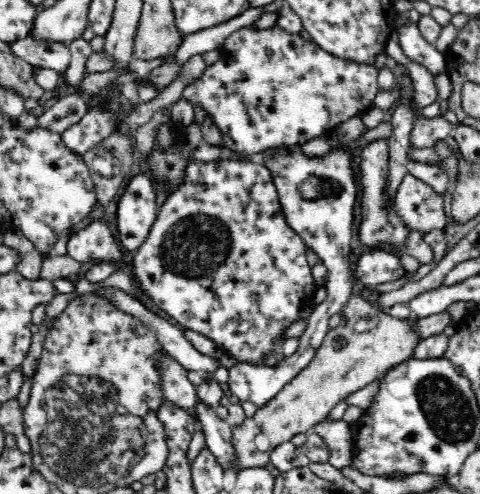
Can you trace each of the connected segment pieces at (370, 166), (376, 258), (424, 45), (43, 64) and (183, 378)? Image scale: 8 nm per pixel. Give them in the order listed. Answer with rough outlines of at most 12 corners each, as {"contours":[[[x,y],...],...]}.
{"contours":[[[387,139],[360,152],[359,240],[398,250],[408,240],[386,195]],[[372,249],[354,262],[359,287],[398,280],[400,254]],[[417,24],[396,30],[403,53],[428,72],[445,72],[447,55]],[[31,33],[8,45],[34,68],[65,72],[66,44],[37,40]],[[158,352],[166,400],[196,415],[198,394],[186,370]]]}

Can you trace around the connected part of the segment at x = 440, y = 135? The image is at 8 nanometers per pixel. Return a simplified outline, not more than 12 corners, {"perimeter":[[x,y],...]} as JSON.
{"perimeter":[[439,115],[414,122],[410,144],[433,148],[457,126]]}

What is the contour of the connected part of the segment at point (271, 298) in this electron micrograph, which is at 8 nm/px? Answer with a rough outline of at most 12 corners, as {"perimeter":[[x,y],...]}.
{"perimeter":[[194,160],[128,260],[236,361],[319,288],[269,168]]}

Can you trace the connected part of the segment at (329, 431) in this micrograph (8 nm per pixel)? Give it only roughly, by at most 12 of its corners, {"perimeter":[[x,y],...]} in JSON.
{"perimeter":[[326,418],[311,432],[340,470],[353,463],[351,426]]}

